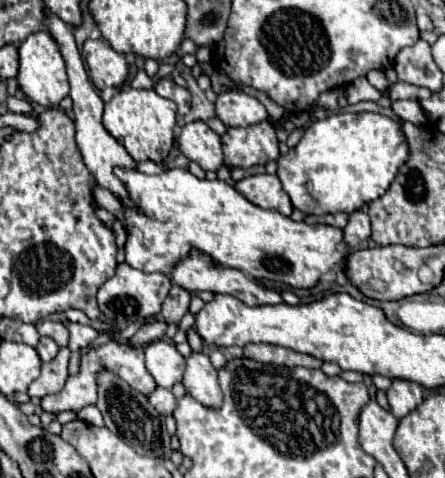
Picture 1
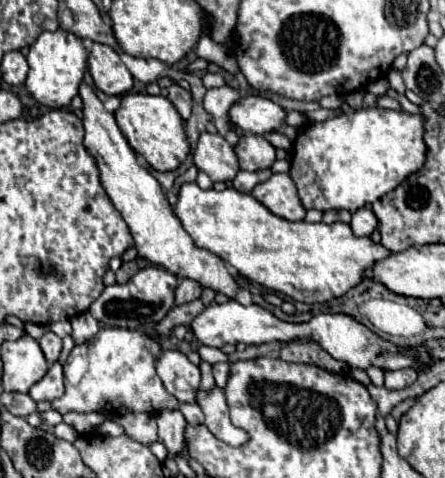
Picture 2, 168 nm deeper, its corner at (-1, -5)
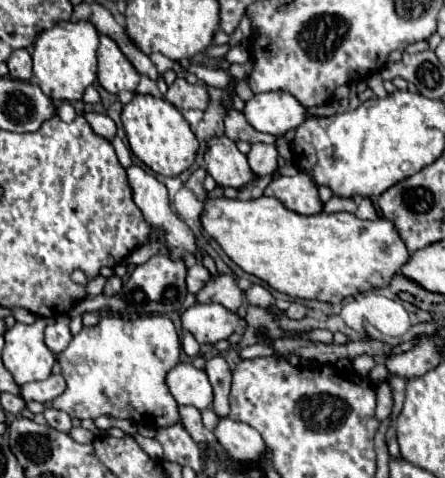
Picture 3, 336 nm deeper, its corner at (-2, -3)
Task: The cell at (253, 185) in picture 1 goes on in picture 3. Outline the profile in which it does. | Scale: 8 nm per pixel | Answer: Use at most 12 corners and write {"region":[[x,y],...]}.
{"region":[[309,173],[279,177],[265,189],[301,215],[323,211]]}

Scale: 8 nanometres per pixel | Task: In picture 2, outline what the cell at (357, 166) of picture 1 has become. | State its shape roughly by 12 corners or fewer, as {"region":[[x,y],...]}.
{"region":[[382,107],[294,141],[304,209],[356,209],[426,159],[418,115]]}

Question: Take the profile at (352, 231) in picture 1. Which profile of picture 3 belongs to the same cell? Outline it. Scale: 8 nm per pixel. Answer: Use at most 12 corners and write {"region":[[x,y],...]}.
{"region":[[369,197],[359,199],[355,215],[359,219],[377,219]]}

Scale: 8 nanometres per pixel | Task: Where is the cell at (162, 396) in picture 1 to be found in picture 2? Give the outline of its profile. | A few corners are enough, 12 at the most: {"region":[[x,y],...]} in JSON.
{"region":[[178,409],[156,415],[158,441],[170,457],[184,451],[186,419]]}

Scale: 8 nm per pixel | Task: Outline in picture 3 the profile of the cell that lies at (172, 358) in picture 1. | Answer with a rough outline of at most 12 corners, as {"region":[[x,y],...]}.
{"region":[[179,363],[167,385],[179,405],[205,411],[213,387],[205,371]]}

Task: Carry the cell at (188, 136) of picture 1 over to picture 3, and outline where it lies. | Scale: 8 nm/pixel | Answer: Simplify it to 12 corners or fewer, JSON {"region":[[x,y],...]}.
{"region":[[225,135],[209,141],[207,173],[219,187],[257,179]]}

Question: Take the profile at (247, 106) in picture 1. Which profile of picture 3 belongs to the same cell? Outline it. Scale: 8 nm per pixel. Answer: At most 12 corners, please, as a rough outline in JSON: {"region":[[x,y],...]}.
{"region":[[287,91],[255,95],[243,113],[275,137],[309,117]]}

